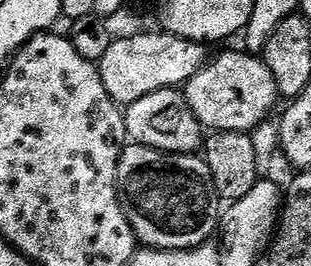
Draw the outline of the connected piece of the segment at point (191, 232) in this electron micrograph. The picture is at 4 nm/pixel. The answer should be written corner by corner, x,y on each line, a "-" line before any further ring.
126,143
117,167
117,197
131,230
147,248
197,248
210,243
219,228
219,201
211,170
197,154
160,152
146,144

